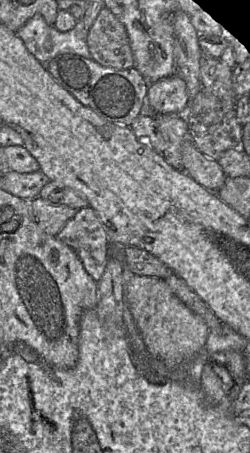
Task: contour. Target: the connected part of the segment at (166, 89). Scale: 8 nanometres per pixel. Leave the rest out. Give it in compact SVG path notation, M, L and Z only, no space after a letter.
M176 74L160 79L148 87L146 111L153 115L184 115L189 103L186 83Z

